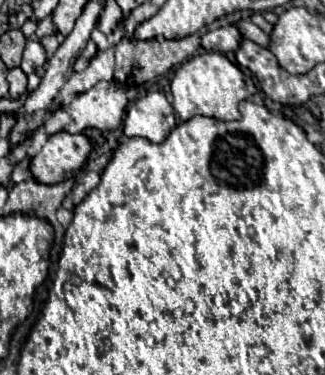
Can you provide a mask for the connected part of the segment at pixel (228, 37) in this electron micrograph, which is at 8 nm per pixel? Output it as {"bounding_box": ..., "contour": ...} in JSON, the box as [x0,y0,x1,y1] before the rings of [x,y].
{"bounding_box":[201,28,241,52],"contour":[[[217,28],[213,32],[207,32],[201,38],[201,44],[205,50],[217,50],[217,52],[233,52],[241,44],[241,32],[239,28]]]}

